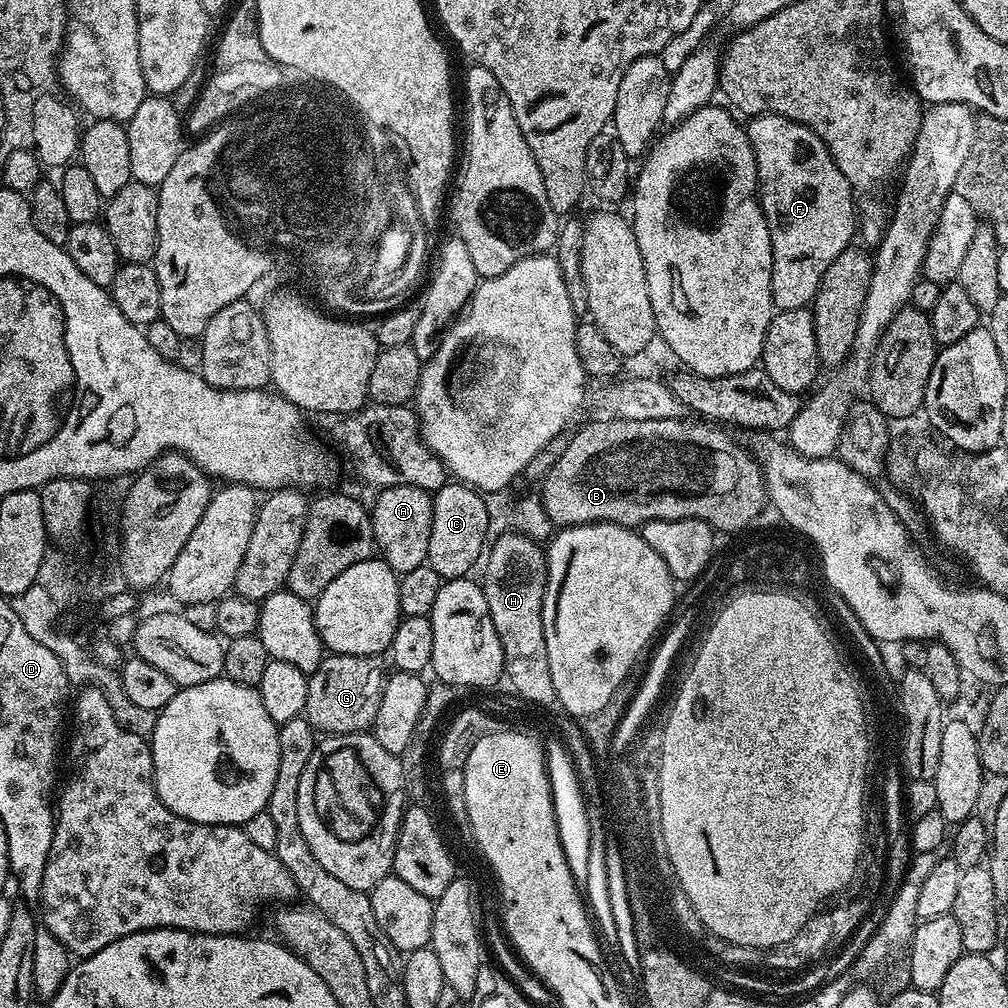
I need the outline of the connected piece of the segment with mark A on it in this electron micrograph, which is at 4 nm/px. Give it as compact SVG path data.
M395 484L379 489L376 501L370 504L372 529L379 555L388 565L403 574L422 566L428 559L430 546L430 522L432 521L432 497L418 486Z

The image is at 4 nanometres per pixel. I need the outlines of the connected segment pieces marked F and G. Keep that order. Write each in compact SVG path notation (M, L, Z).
M771 112L765 116L751 117L747 121L746 131L756 159L760 208L764 211L772 243L772 307L781 312L808 308L816 297L822 274L826 274L830 262L834 262L842 250L849 248L857 235L857 201L846 174L838 170L822 138L818 138L818 134L811 132L805 124Z
M325 655L318 670L308 676L306 706L303 711L317 733L337 736L366 732L375 725L386 679L382 661L380 656Z

